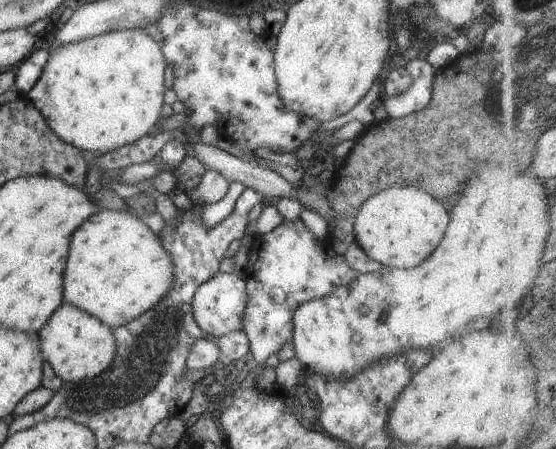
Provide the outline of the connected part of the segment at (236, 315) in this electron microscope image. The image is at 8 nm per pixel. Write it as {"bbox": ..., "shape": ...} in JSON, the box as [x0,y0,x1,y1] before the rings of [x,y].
{"bbox":[191,272,246,338],"shape":[[[218,272],[211,279],[199,284],[192,295],[191,311],[194,322],[211,338],[221,337],[229,332],[242,331],[242,315],[246,301],[244,277],[236,272]]]}

